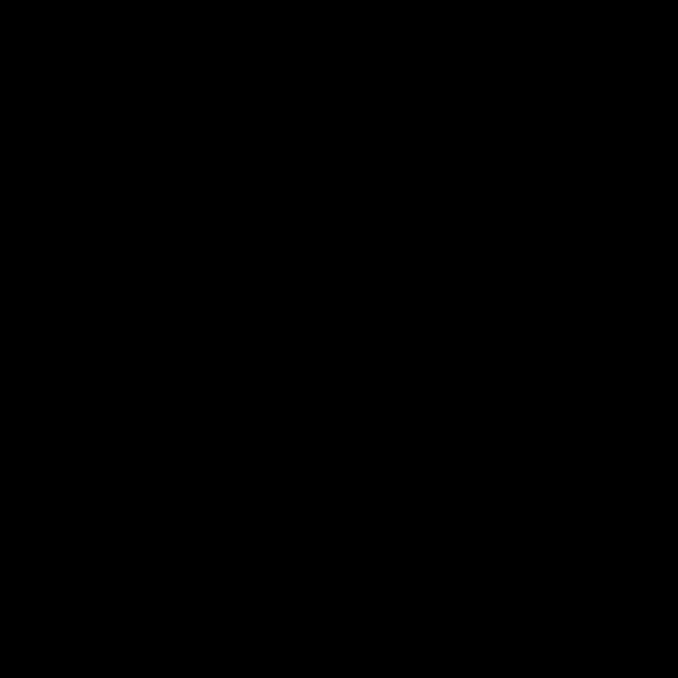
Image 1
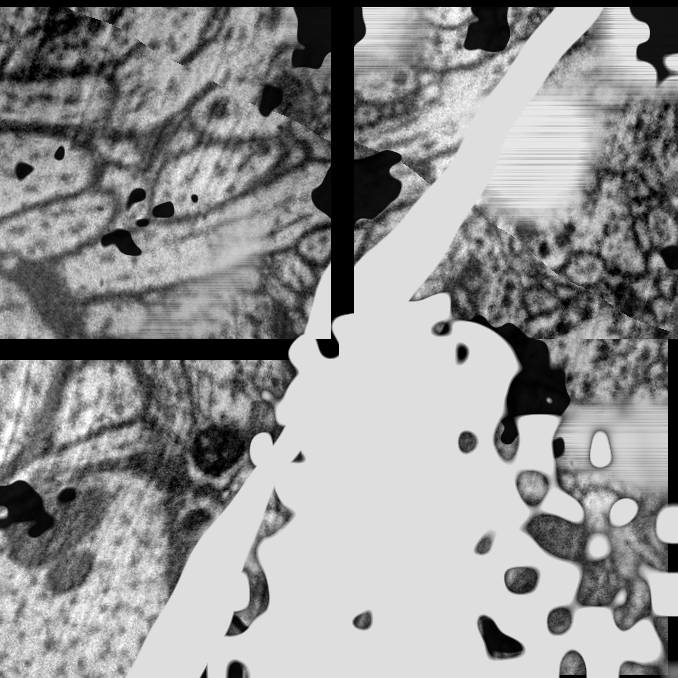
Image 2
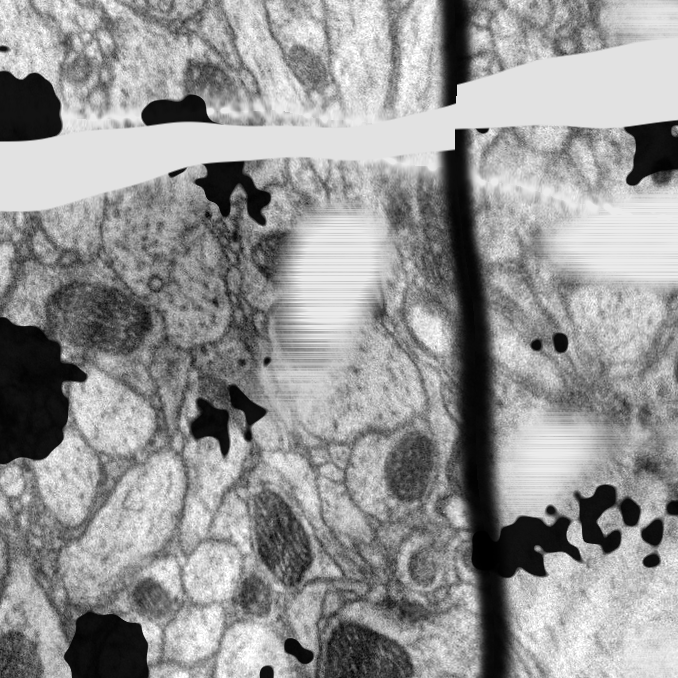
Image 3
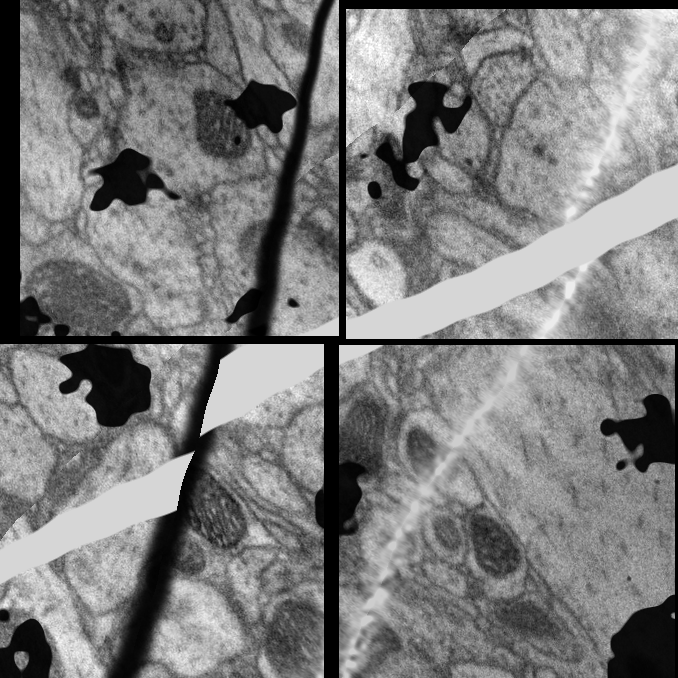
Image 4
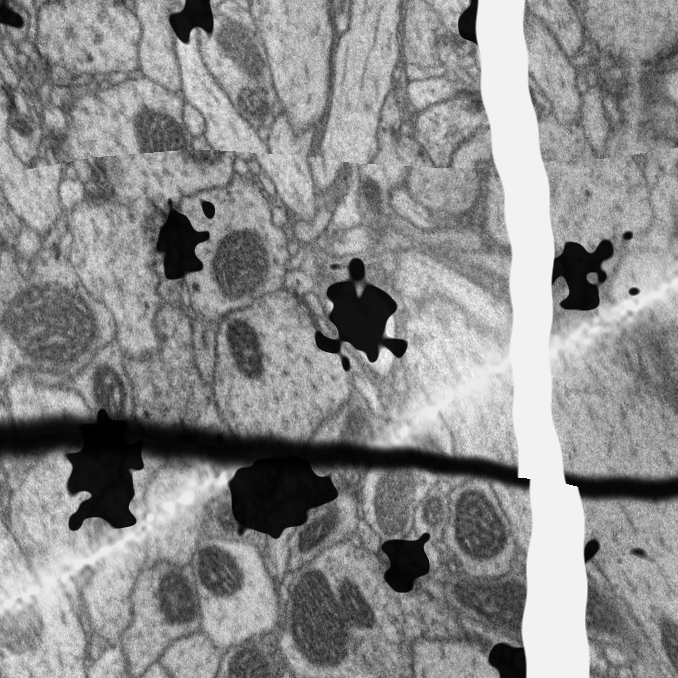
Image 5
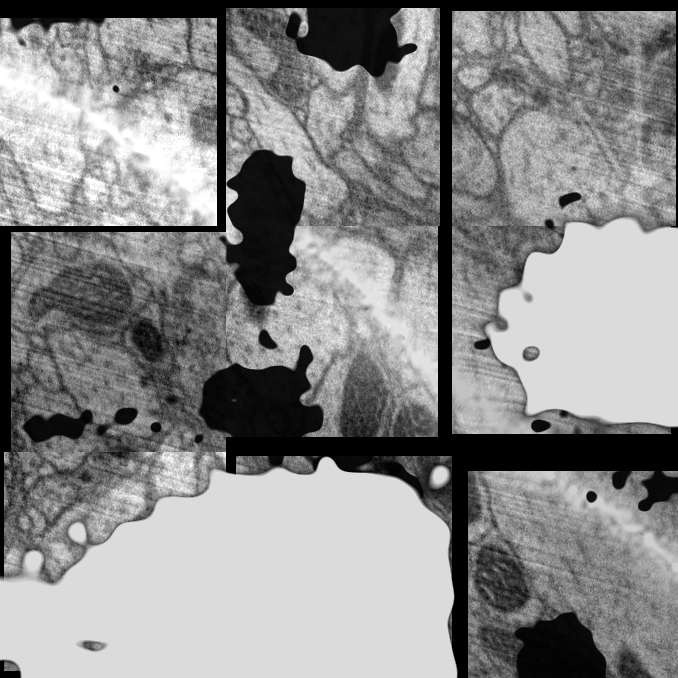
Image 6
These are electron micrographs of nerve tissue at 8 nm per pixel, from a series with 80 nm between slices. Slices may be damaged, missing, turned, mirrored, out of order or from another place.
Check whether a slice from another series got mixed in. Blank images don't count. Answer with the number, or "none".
2

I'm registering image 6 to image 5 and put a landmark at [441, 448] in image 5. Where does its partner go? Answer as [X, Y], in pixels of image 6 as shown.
[429, 416]

